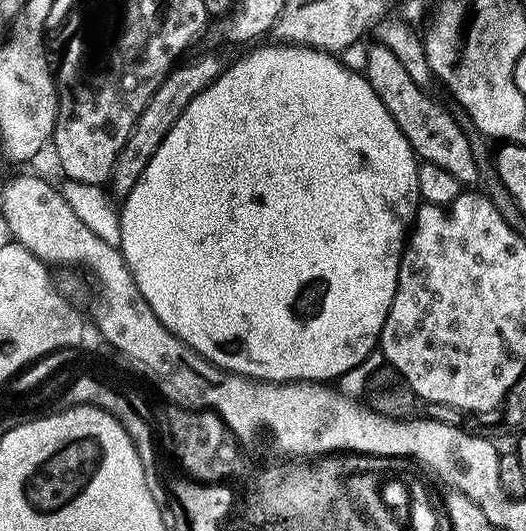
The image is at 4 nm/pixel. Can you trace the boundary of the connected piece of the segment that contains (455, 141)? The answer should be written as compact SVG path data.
M379 43L368 45L363 76L367 77L370 87L374 87L374 95L382 99L382 107L390 111L394 123L398 123L402 135L406 135L412 152L420 161L429 161L450 171L450 175L454 175L454 179L458 179L461 186L475 186L472 184L480 177L480 165L476 162L471 139L464 134L463 127L452 118L450 110L443 109L431 97L433 94L429 90L418 87L418 83L410 79L406 67L398 63L398 58L394 56L394 51L390 51L390 47Z

